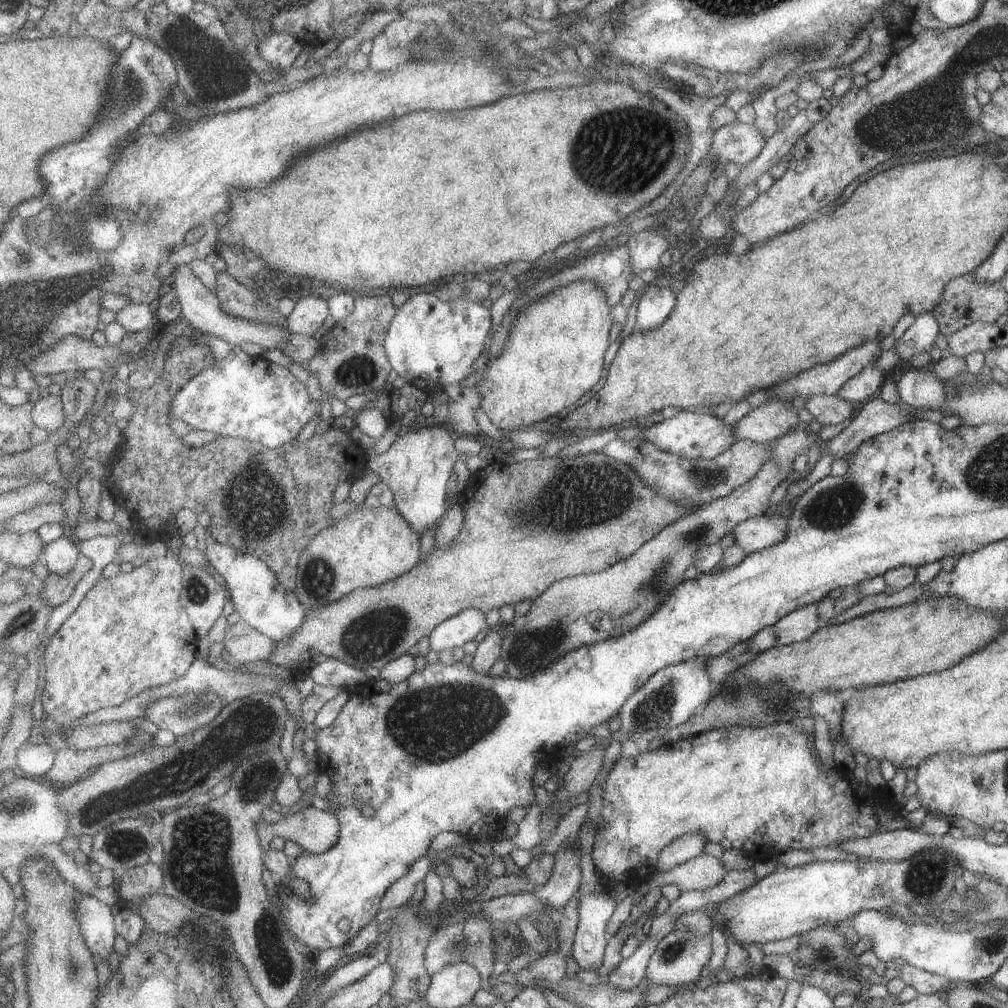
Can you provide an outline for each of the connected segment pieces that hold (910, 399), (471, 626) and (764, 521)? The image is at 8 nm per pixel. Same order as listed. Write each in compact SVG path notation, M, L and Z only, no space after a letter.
M908 368L896 386L900 400L917 410L942 408L946 402L944 384L924 368Z
M470 608L436 628L430 636L431 646L438 653L448 648L460 648L490 628L486 612L480 608Z
M764 514L750 517L737 524L731 531L734 542L742 547L746 555L756 553L782 542L788 534L788 514L774 516Z

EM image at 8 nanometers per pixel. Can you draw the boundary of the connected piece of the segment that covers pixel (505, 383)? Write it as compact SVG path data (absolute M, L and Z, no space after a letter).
M576 280L570 286L558 288L546 298L532 302L520 312L506 350L502 352L502 356L488 362L482 380L476 385L484 398L482 406L495 422L497 429L530 428L572 408L586 392L594 388L594 384L602 378L604 354L610 344L608 334L612 328L612 318L606 304L606 295L604 288L596 282Z

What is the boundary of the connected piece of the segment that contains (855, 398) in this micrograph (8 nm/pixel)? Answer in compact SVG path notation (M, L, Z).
M873 364L865 366L856 376L847 380L837 394L848 402L866 402L881 389L885 378L883 372L874 368Z

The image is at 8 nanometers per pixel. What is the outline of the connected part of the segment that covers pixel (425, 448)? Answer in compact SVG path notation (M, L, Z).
M445 423L412 429L398 437L388 452L369 457L369 468L392 486L397 506L412 528L426 534L432 528L438 529L450 508L448 484L454 476L456 462L461 459L465 459L465 456L458 448L456 434Z

